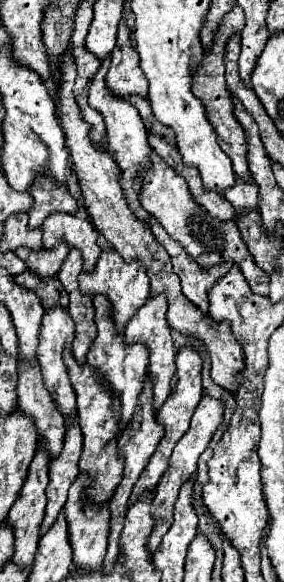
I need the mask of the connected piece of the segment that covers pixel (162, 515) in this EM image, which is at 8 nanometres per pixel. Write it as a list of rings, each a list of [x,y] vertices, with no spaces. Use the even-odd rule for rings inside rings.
[[[203,397],[201,403],[199,403],[197,409],[195,409],[195,415],[193,415],[193,419],[191,419],[189,431],[177,441],[175,451],[173,451],[171,461],[169,461],[169,469],[163,473],[163,477],[161,477],[157,489],[155,489],[155,497],[153,497],[153,505],[151,505],[151,507],[153,507],[153,509],[151,509],[151,515],[153,515],[153,533],[149,535],[149,543],[147,543],[147,551],[149,551],[149,553],[153,553],[153,551],[159,547],[163,535],[167,533],[167,529],[169,529],[169,525],[171,525],[171,521],[173,521],[173,505],[175,505],[175,499],[177,499],[177,495],[179,495],[179,489],[181,489],[181,485],[183,485],[185,481],[189,481],[191,475],[197,471],[199,455],[207,449],[207,445],[209,445],[213,433],[217,431],[219,423],[221,423],[221,419],[223,419],[223,405],[221,405],[221,401],[211,399],[211,397]]]

